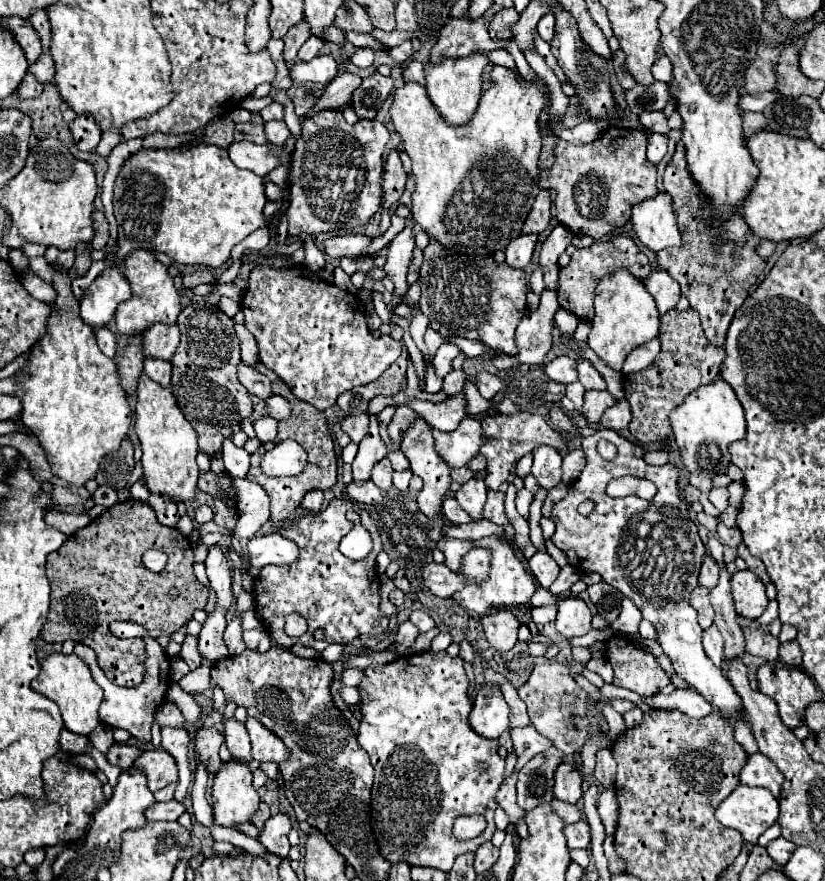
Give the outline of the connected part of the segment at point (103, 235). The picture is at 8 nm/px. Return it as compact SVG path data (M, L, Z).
M93 211L93 229L95 229L95 237L91 241L93 249L105 249L109 243L109 223L103 215L103 211Z

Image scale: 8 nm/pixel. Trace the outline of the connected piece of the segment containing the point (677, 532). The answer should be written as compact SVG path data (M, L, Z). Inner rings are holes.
M599 429L595 435L583 439L583 451L587 455L587 467L581 475L571 483L569 495L555 503L555 525L557 531L551 541L567 555L569 565L577 565L583 571L595 571L603 577L603 581L611 583L625 597L629 597L637 609L643 613L643 619L651 621L659 637L665 655L673 661L673 669L679 677L683 677L699 695L703 695L717 711L725 717L747 717L743 701L735 687L731 687L725 673L707 659L701 633L703 629L697 623L695 609L691 607L687 595L697 587L697 577L701 569L701 561L705 557L705 545L699 539L697 525L689 519L687 503L681 499L679 489L679 469L673 463L665 463L661 467L649 465L645 461L645 449L627 441L611 429ZM601 439L611 439L617 445L619 455L613 461L601 459L597 453L597 443ZM613 477L643 477L657 485L657 495L651 501L639 497L623 497L613 499L605 493L607 483ZM593 499L597 507L591 515L583 517L577 513L577 507L585 501Z

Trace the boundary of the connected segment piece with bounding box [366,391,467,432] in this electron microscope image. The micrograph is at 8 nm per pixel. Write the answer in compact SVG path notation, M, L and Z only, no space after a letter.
M400 391L392 397L378 396L369 402L369 411L366 413L371 415L379 414L388 405L408 405L415 410L425 421L443 432L451 432L459 421L467 415L466 398L463 391L448 397L446 401L441 403L433 403L427 400L410 398L403 391Z

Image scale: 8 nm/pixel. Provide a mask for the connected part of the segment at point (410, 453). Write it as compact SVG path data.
M423 419L415 421L415 423L409 427L407 435L403 437L401 451L407 455L407 459L409 459L409 463L411 463L411 471L423 479L423 489L421 489L421 493L417 495L417 505L419 505L419 509L421 509L423 515L427 515L429 519L435 519L435 517L441 513L443 501L445 501L445 497L447 497L447 493L449 493L449 485L451 485L451 475L449 475L449 473L451 473L451 469L449 469L447 463L445 463L443 459L439 459L439 455L435 453L433 435L431 435L431 431L429 431L429 425L427 425Z

